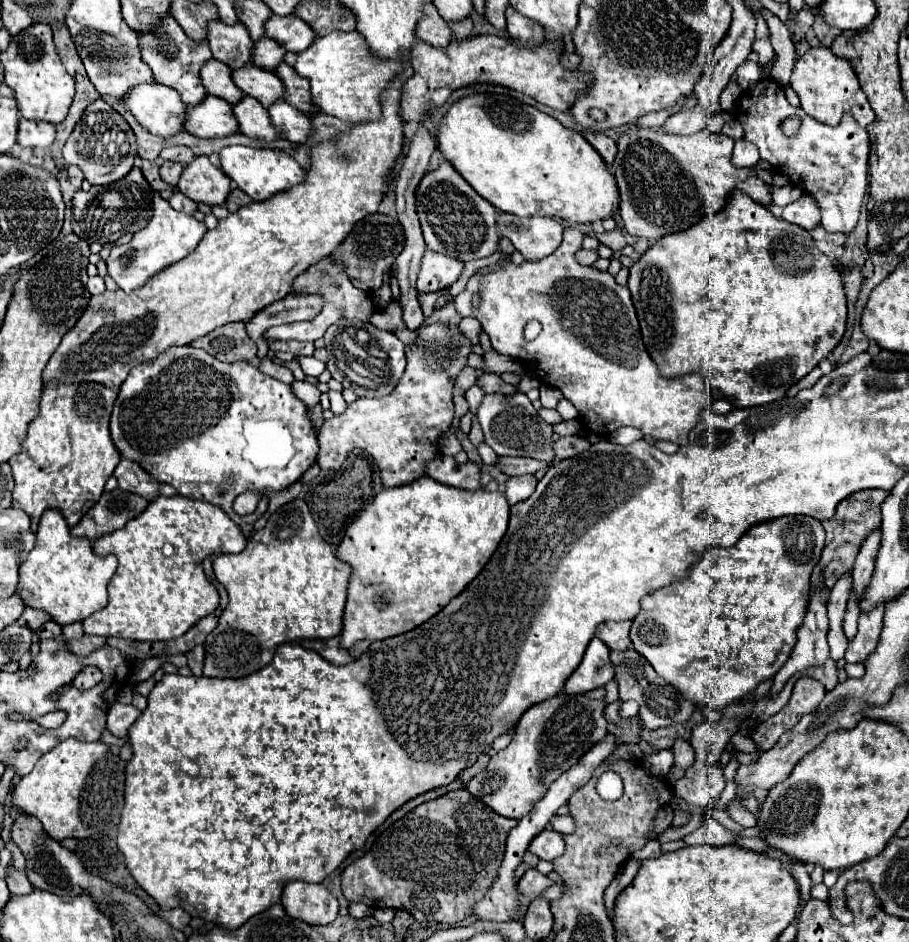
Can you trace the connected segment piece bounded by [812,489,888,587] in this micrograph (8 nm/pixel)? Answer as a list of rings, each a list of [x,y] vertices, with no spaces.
[[[864,489],[862,493],[854,493],[854,497],[846,497],[846,501],[838,503],[838,509],[830,521],[824,521],[826,527],[826,545],[822,549],[820,561],[814,567],[812,583],[826,583],[832,587],[836,579],[854,567],[856,555],[864,543],[864,539],[880,527],[880,503],[886,499],[888,491],[884,489]]]

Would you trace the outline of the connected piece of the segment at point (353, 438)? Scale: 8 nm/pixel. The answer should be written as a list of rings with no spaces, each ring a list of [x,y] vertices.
[[[438,323],[420,329],[412,349],[406,349],[406,371],[390,395],[380,399],[360,397],[350,403],[342,415],[324,421],[318,431],[318,465],[338,471],[344,457],[358,447],[378,463],[384,487],[396,487],[422,477],[426,461],[438,455],[438,435],[448,431],[454,419],[452,385],[466,365],[470,347],[472,343],[458,327]]]

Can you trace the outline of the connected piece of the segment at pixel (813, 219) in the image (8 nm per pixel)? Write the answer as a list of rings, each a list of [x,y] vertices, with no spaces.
[[[802,195],[798,201],[784,207],[782,219],[810,231],[820,223],[820,209],[816,207],[816,203],[812,201],[810,195]]]

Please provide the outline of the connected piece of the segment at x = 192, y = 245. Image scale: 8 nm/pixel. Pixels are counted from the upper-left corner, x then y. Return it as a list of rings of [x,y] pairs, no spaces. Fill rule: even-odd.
[[[154,195],[154,207],[152,209],[154,209],[154,215],[152,215],[150,223],[144,229],[140,229],[138,233],[134,233],[130,243],[116,245],[106,259],[108,275],[126,293],[132,293],[134,289],[144,287],[148,283],[148,279],[152,279],[156,273],[160,273],[162,269],[188,257],[198,247],[204,233],[208,231],[206,225],[196,221],[194,217],[174,211],[168,205],[168,201],[164,201],[160,195]]]

